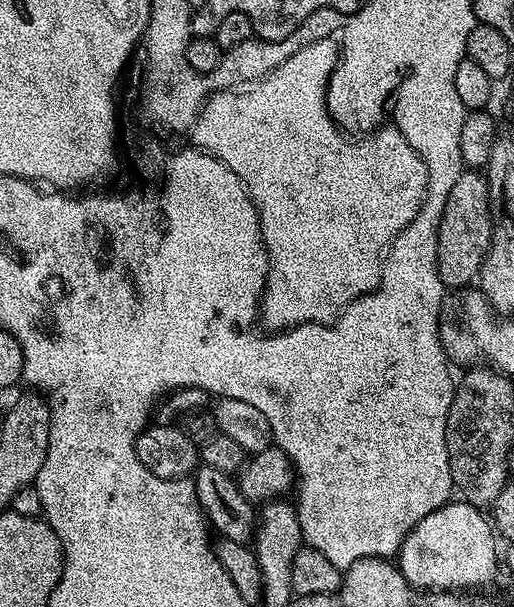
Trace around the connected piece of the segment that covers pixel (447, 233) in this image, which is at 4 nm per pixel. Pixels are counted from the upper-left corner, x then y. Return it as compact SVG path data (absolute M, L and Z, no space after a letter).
M469 168L447 196L438 230L438 274L446 288L465 288L481 273L493 235L493 217L489 211L489 179L484 173Z

